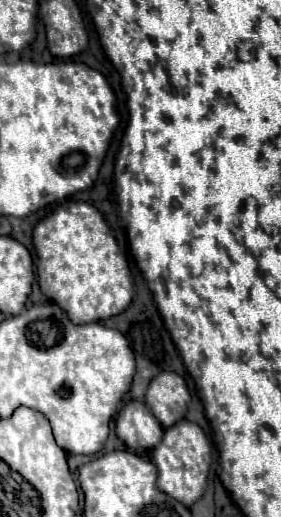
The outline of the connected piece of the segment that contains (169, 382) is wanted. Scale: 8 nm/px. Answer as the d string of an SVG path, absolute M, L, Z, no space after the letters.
M162 371L158 377L154 377L146 391L146 407L150 407L164 429L184 419L188 401L190 393L184 379L170 371Z

